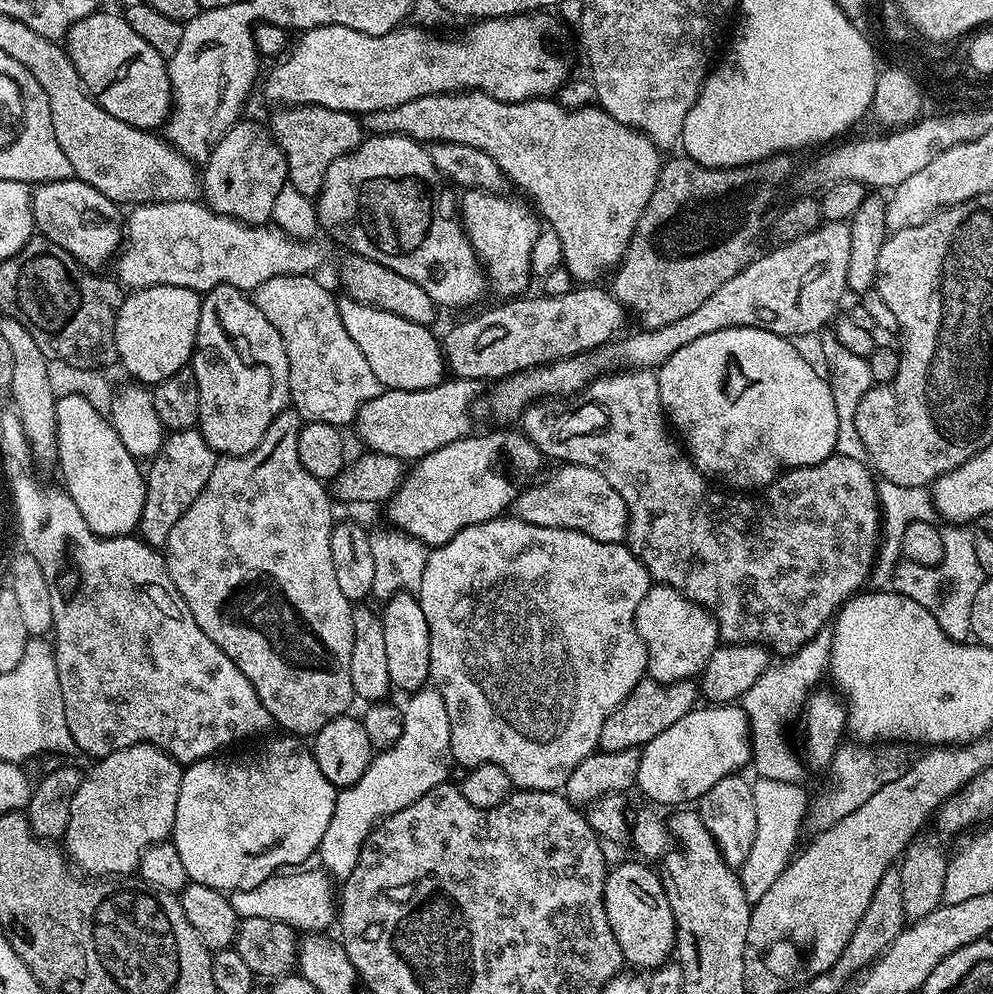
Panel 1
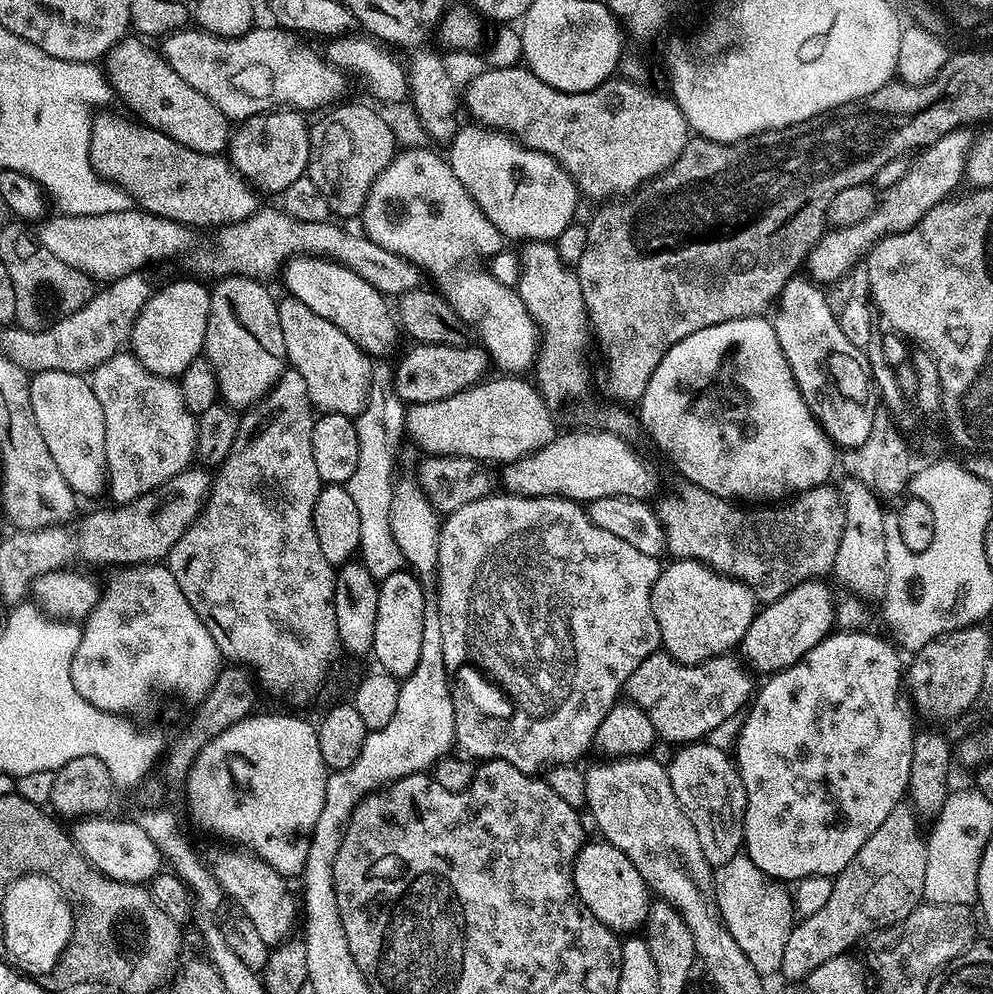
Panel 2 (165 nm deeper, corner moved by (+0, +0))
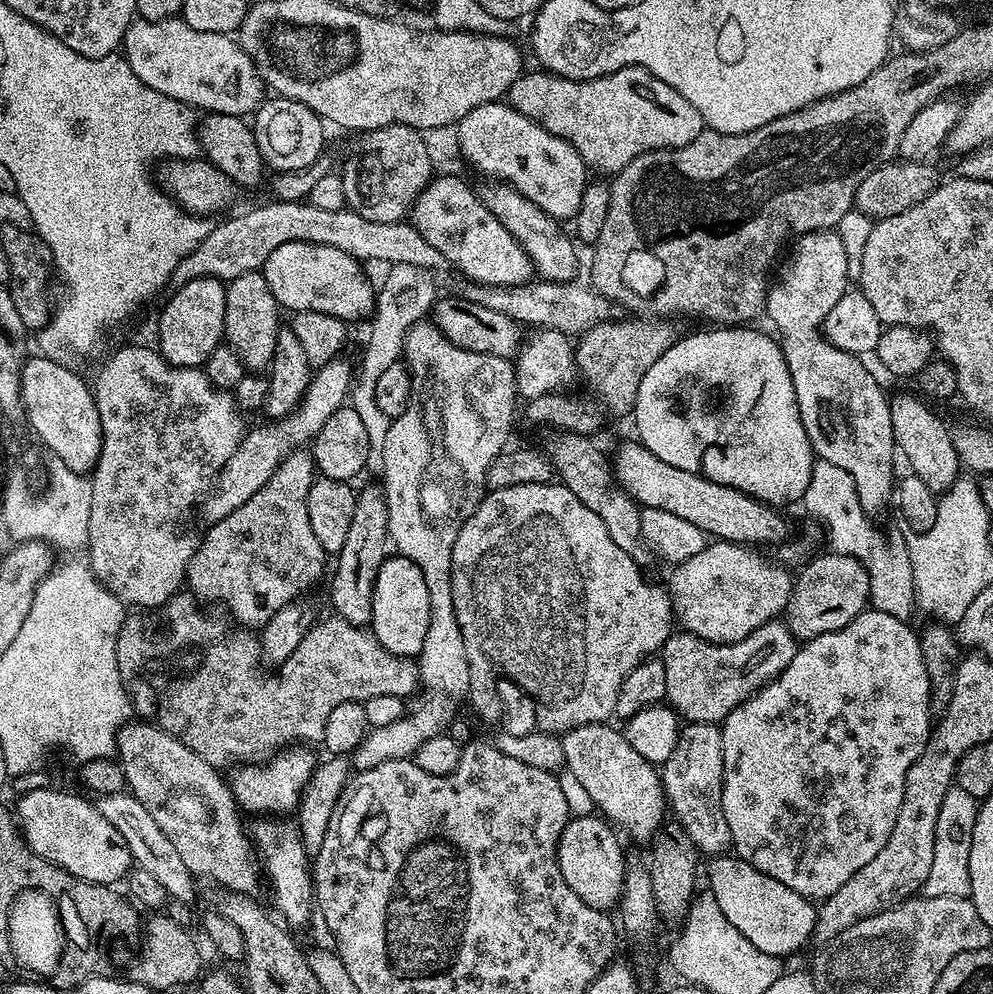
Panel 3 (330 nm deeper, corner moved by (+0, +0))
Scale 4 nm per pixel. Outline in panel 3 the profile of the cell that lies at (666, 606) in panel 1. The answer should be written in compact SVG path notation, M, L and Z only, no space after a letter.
M716 540L705 543L702 551L694 554L694 558L686 558L671 569L672 577L666 583L666 591L672 598L675 623L683 631L715 644L729 644L746 638L746 634L758 630L758 626L762 626L767 620L777 619L785 611L793 592L793 573L779 563L771 564L766 557L752 551L756 550L743 544Z

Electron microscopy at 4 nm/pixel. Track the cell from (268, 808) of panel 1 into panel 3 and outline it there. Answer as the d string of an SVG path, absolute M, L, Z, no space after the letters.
M288 746L269 755L263 762L244 762L230 776L233 798L245 812L256 814L292 814L297 811L300 796L318 764L308 746Z

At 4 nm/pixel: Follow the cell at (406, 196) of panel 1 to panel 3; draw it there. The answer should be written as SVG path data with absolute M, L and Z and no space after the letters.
M440 176L428 181L428 185L418 194L410 209L410 223L420 232L421 238L436 247L449 260L452 266L464 268L463 275L467 279L475 280L477 284L495 284L497 288L515 288L527 284L533 279L534 269L532 260L524 253L518 242L512 244L508 240L510 230L486 210L479 195L464 180L456 176Z

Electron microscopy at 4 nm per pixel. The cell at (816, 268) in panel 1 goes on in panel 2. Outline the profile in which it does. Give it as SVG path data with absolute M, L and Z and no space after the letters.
M924 154L917 155L911 161L906 175L895 184L893 188L887 189L879 197L878 203L871 214L862 218L860 222L854 222L852 226L845 228L834 228L825 231L820 240L808 251L806 257L807 275L817 285L835 285L852 271L856 263L861 263L862 257L869 252L884 236L893 236L899 232L905 232L913 228L923 216L935 205L947 199L951 192L962 180L964 160L940 160L933 166L932 172L928 172L928 160Z

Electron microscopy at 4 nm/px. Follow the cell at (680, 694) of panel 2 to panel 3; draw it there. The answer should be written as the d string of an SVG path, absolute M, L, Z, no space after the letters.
M783 619L767 620L738 642L715 644L683 630L673 631L662 649L665 697L681 721L719 725L753 692L780 676L796 656L798 639Z

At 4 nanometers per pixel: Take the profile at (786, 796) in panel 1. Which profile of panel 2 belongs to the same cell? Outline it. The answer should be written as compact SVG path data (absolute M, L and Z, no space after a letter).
M744 852L714 870L714 884L715 899L728 932L756 968L756 972L763 978L769 978L772 975L775 977L781 968L786 941L796 925L796 917L794 918L792 914L792 900L785 889L787 887L781 881L776 881L758 870L758 866Z

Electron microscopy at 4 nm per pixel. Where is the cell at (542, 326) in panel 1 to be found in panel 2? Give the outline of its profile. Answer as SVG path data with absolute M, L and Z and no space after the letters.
M416 344L394 368L393 386L396 394L405 405L422 402L438 402L450 398L464 388L481 383L485 379L484 371L490 368L490 359L484 348L464 348L458 344Z

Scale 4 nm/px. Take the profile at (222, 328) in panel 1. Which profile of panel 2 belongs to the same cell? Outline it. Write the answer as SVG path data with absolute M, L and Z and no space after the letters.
M225 276L215 281L216 285L211 285L210 288L210 314L206 322L206 334L204 335L204 351L203 359L210 362L210 366L216 375L217 393L219 399L223 401L227 407L233 410L247 410L260 403L267 396L268 392L278 382L278 378L283 374L286 365L288 364L288 355L286 354L286 342L282 342L282 322L278 322L278 300L277 297L272 297L272 292L267 287L267 283L252 280L248 276Z

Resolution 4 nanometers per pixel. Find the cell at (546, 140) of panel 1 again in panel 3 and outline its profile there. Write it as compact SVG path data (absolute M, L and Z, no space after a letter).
M639 66L623 68L593 80L567 80L547 70L539 71L528 70L521 74L508 87L507 103L526 118L533 120L535 124L541 124L550 134L570 142L570 146L578 150L578 154L589 169L597 168L600 172L615 174L630 162L634 162L638 154L646 154L659 148L681 148L694 142L694 138L698 138L698 134L705 131L704 119L702 114L698 114L696 107L677 88L671 88L645 68Z

